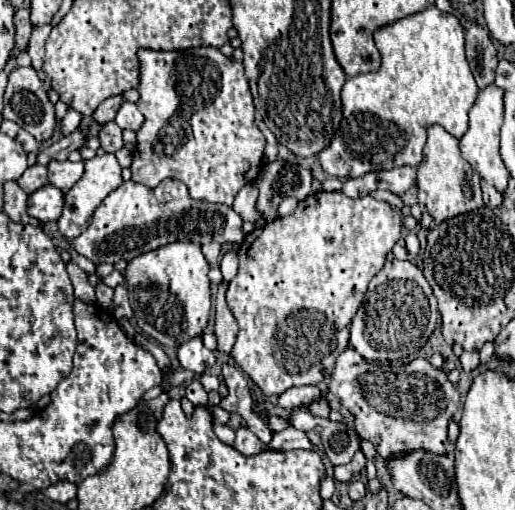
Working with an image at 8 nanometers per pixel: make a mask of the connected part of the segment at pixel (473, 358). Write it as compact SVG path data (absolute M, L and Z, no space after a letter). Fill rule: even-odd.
M470 351L470 353L462 353L460 355L460 365L462 365L462 369L466 371L466 373L472 373L476 367L478 367L478 351Z

